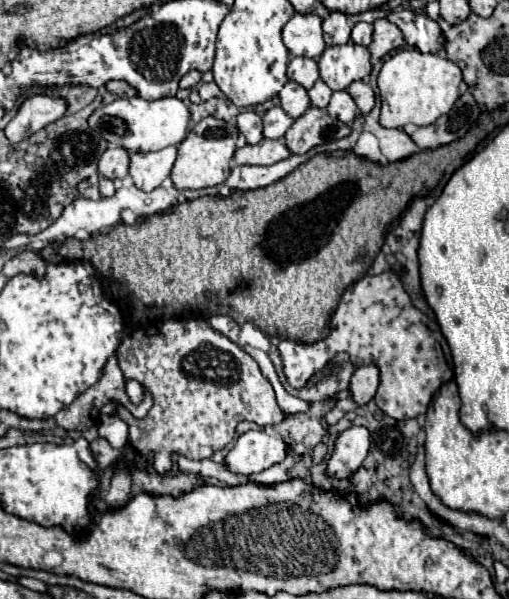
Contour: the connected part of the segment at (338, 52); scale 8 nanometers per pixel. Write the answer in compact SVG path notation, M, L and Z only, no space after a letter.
M341 45L327 47L325 53L317 59L321 79L333 89L347 89L355 81L371 75L371 53L365 45Z

